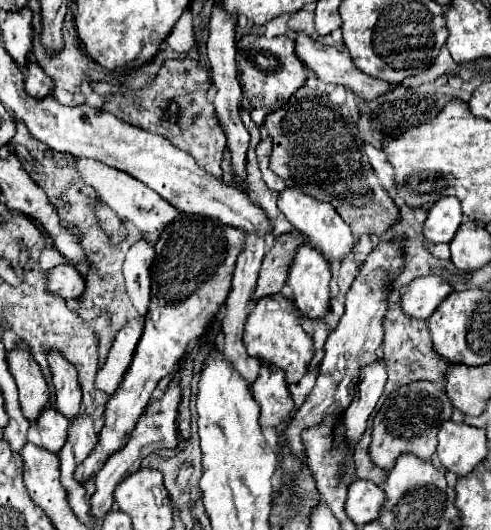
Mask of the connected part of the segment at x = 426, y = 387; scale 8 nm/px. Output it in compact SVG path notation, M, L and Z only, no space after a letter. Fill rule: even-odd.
M417 381L399 387L387 397L385 405L377 411L373 419L373 441L369 445L371 461L383 471L391 471L397 457L403 453L411 453L423 461L429 461L437 447L437 431L445 421L449 421L451 413L453 405L441 385Z

